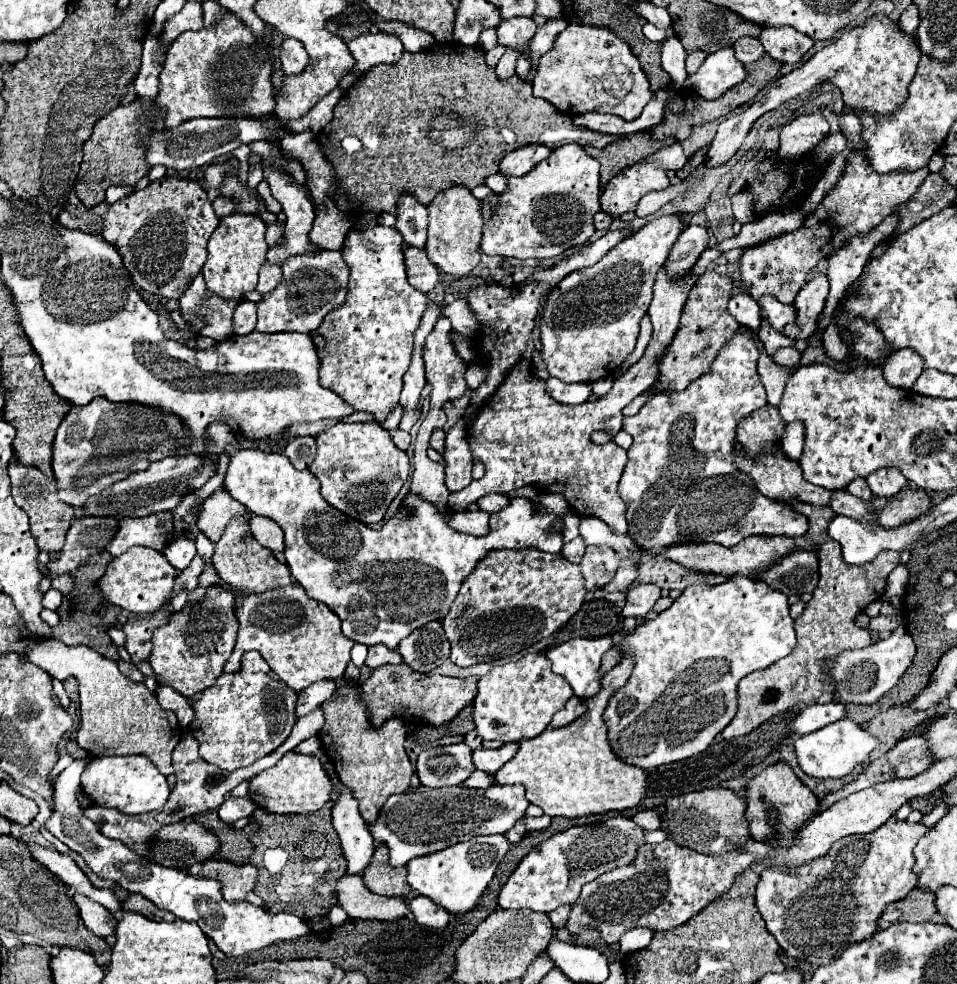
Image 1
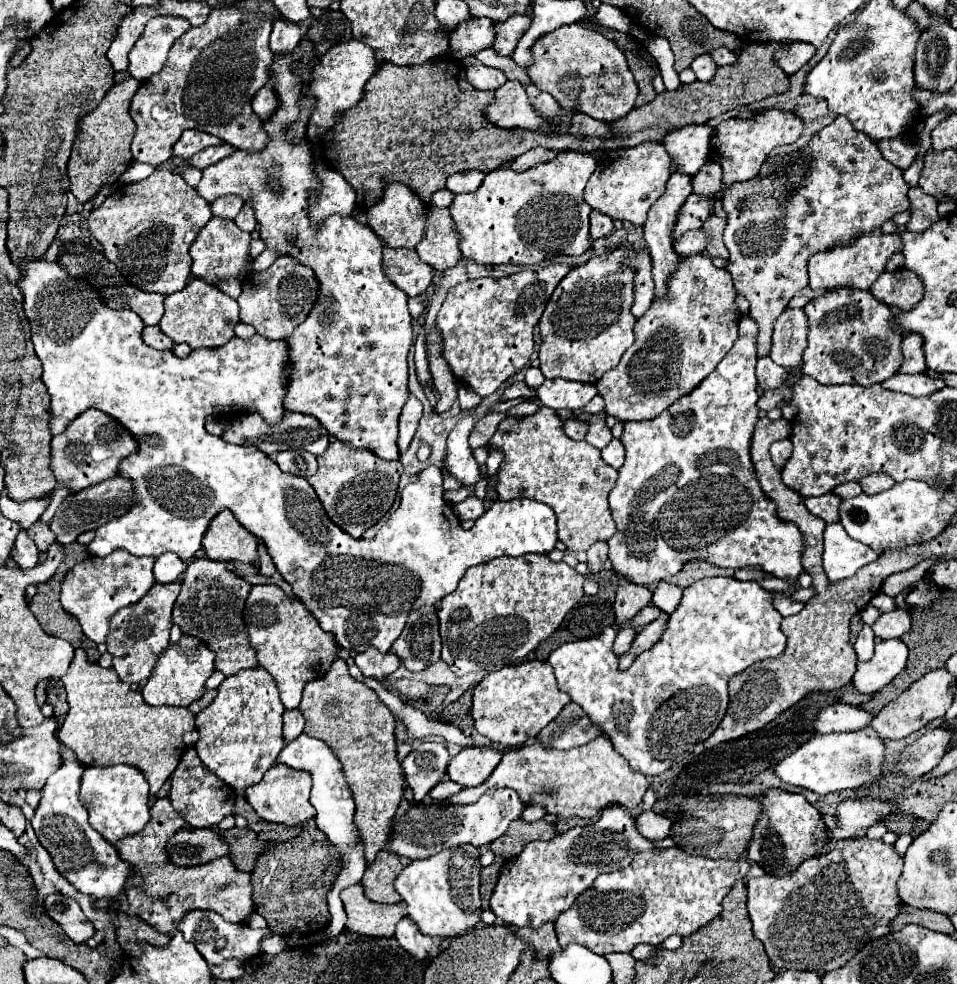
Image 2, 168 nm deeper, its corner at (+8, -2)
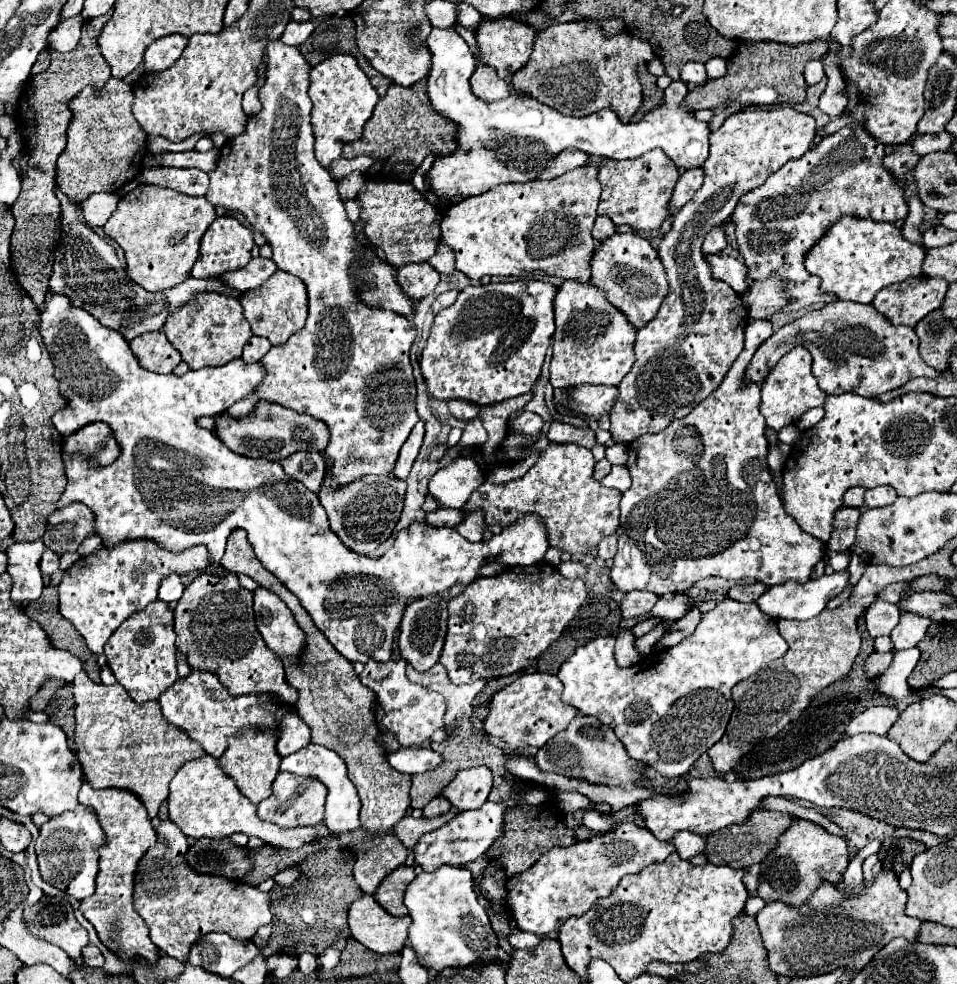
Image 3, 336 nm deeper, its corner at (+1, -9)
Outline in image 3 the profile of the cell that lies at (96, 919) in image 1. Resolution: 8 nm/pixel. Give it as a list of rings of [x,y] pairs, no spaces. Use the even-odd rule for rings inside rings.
[[[43,895],[35,905],[27,905],[23,923],[33,937],[59,945],[71,959],[79,959],[81,949],[89,943],[87,931],[77,923],[71,903],[63,897]]]

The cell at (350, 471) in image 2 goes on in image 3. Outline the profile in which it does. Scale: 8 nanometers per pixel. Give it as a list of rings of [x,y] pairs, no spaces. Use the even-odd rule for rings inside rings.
[[[391,475],[385,477],[363,477],[343,489],[327,489],[321,487],[319,501],[327,511],[331,531],[355,553],[369,555],[383,541],[387,541],[401,517],[405,499],[405,481],[399,481]]]

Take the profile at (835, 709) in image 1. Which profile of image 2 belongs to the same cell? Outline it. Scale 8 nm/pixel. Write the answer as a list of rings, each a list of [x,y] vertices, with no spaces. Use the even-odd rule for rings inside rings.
[[[832,704],[818,712],[814,720],[814,730],[818,734],[828,732],[846,732],[846,730],[862,730],[868,726],[872,716],[850,704]]]

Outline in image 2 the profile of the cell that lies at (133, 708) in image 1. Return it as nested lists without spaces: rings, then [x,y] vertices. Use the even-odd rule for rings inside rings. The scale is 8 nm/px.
[[[82,648],[74,650],[72,664],[60,680],[66,686],[70,704],[66,720],[58,730],[60,742],[74,750],[84,766],[130,764],[140,768],[148,778],[150,794],[156,796],[184,754],[182,734],[194,730],[194,714],[182,706],[148,706],[138,690],[132,690],[128,682],[118,678],[114,668],[88,662]]]

